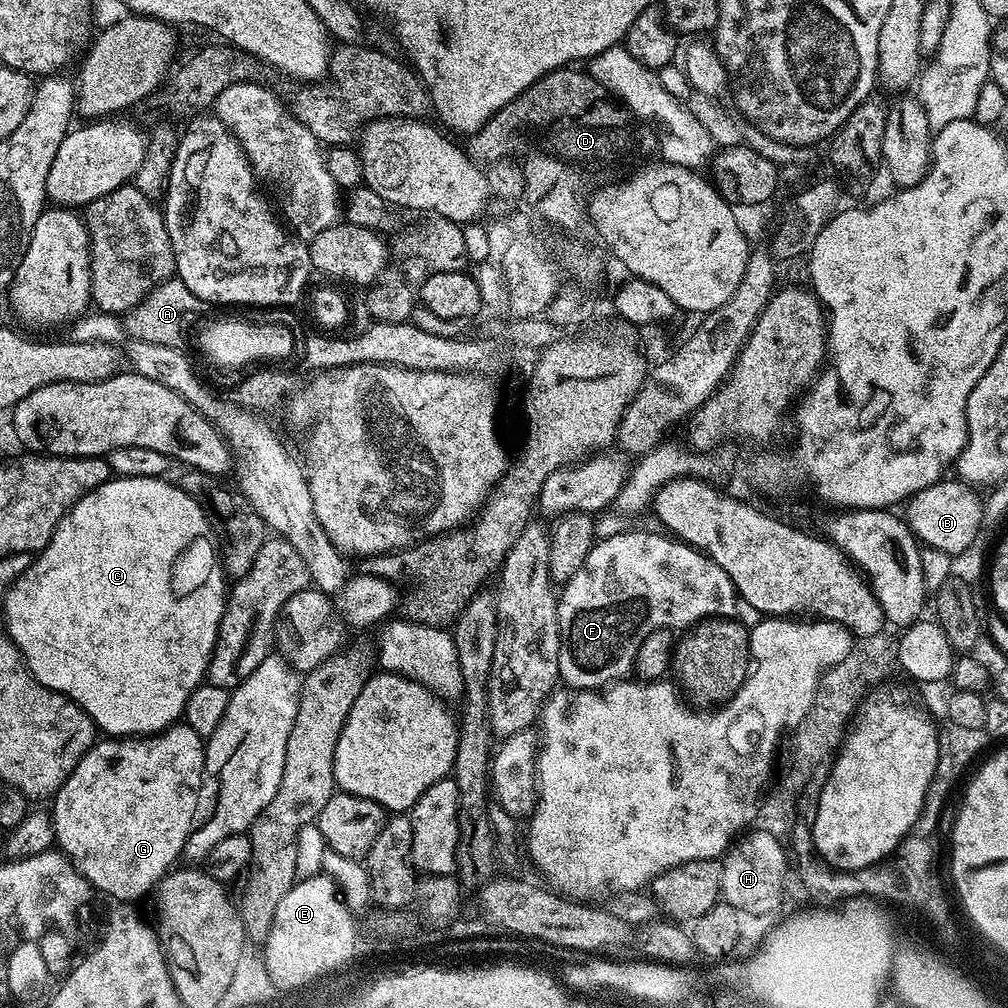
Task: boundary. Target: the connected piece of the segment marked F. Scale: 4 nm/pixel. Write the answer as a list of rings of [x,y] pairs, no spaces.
[[[631,530],[597,539],[590,554],[586,554],[586,562],[582,562],[580,569],[563,585],[558,599],[560,680],[569,688],[593,690],[623,681],[627,677],[624,675],[635,669],[636,655],[642,642],[646,642],[646,638],[650,638],[650,634],[659,628],[688,630],[701,621],[732,618],[737,615],[738,605],[734,582],[730,582],[726,570],[722,570],[718,562],[691,544],[685,544],[683,540],[643,530]]]

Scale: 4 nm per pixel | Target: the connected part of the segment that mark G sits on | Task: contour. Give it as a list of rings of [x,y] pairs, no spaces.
[[[177,722],[163,732],[157,732],[153,735],[143,738],[104,738],[92,745],[92,749],[84,755],[82,762],[74,766],[70,778],[56,792],[51,801],[50,815],[52,825],[56,831],[55,847],[63,852],[71,860],[72,864],[80,875],[87,878],[88,883],[92,885],[97,893],[105,892],[116,902],[136,902],[139,896],[144,896],[153,891],[156,885],[173,871],[176,859],[184,856],[184,847],[188,841],[188,835],[194,830],[192,819],[196,816],[196,807],[200,804],[200,787],[204,784],[204,772],[206,773],[206,761],[204,758],[204,746],[206,740],[194,732],[187,722]]]

